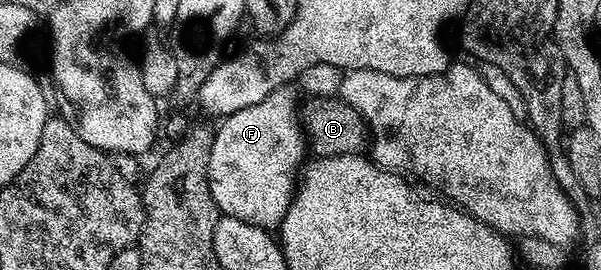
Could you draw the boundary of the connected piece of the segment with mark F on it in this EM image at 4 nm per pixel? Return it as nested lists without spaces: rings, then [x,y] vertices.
[[[288,90],[273,91],[258,104],[239,109],[235,114],[222,118],[219,123],[221,128],[216,128],[211,147],[211,186],[212,189],[223,191],[223,203],[216,203],[216,210],[231,218],[242,219],[252,226],[266,229],[276,228],[287,213],[295,194],[299,172],[306,162],[307,136],[300,124],[293,126],[295,119],[292,113],[295,107],[292,97],[286,91]]]

